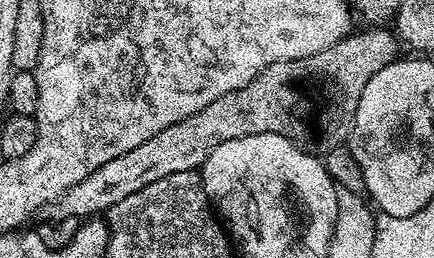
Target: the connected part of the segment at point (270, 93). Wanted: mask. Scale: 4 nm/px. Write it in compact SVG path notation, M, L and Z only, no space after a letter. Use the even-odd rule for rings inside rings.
M362 29L366 30L352 32L344 40L332 44L332 48L316 52L316 56L304 56L300 60L280 60L264 68L264 72L260 72L256 80L244 84L244 88L236 88L236 92L228 92L220 96L220 100L212 100L208 108L200 108L200 112L180 120L180 124L172 124L172 128L156 132L156 136L144 140L140 148L124 152L124 156L118 156L116 160L110 160L108 164L96 168L96 172L84 176L80 184L72 184L68 192L64 192L57 200L44 207L45 217L90 220L95 216L105 215L113 206L120 204L120 200L132 196L132 192L140 192L140 188L148 188L148 184L156 184L156 180L172 176L172 172L197 171L204 164L204 160L208 160L212 148L224 144L224 140L240 140L240 136L284 136L301 150L307 150L315 156L324 156L332 148L343 145L353 131L356 108L360 108L360 96L368 85L368 80L372 80L372 76L376 76L380 68L395 61L400 54L400 39L393 29Z

